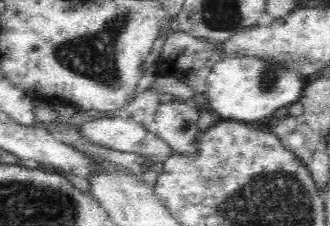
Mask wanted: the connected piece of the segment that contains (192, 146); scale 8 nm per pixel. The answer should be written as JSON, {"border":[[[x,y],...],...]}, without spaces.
{"border":[[[178,102],[159,104],[153,119],[156,135],[168,143],[173,153],[194,156],[200,136],[197,120],[201,111]]]}

